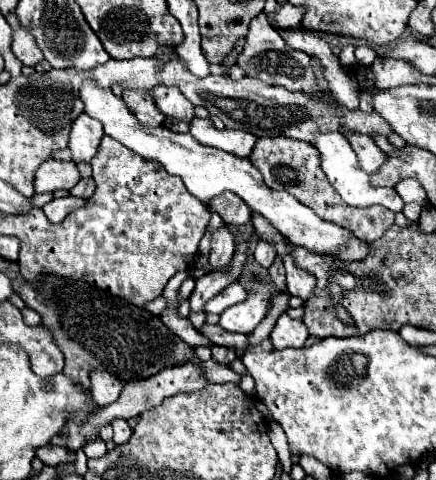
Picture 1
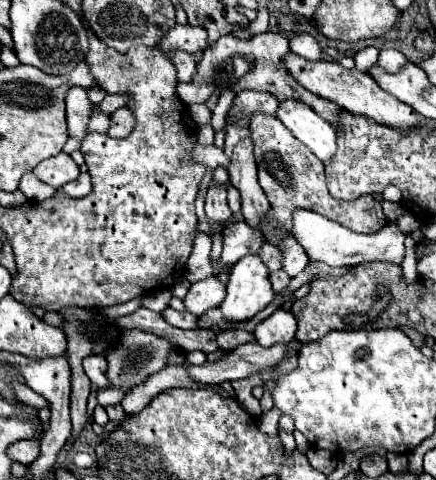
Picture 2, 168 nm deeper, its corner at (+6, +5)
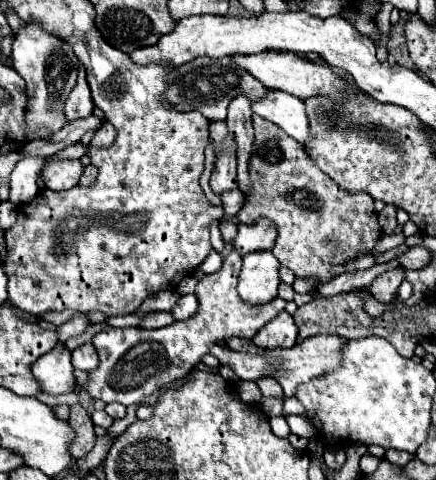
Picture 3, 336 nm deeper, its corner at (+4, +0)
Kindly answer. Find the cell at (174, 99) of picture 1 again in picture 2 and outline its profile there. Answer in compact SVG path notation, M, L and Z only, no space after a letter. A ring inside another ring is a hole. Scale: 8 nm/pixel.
M105 96L105 100L99 104L99 108L103 110L103 112L107 112L107 114L113 114L117 108L121 108L121 106L125 106L125 100L127 96Z

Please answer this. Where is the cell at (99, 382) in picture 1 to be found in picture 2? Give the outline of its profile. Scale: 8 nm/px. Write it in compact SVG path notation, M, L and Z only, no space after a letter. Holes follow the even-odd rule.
M91 354L89 358L83 358L83 368L85 368L85 374L89 376L89 380L99 386L99 388L105 388L109 386L109 380L105 376L105 368L107 368L107 360L105 356L101 354Z

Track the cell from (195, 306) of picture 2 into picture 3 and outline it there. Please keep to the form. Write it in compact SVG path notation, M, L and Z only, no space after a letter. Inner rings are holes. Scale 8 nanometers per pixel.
M189 293L189 295L183 295L183 297L177 301L177 305L173 307L171 313L175 315L177 321L185 321L185 319L189 319L189 317L193 317L193 315L197 313L197 307L199 307L197 295L195 295L195 293Z

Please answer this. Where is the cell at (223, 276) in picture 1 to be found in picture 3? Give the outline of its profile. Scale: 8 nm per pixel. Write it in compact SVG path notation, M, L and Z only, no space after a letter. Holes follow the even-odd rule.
M261 219L255 225L237 225L237 237L233 239L233 251L241 257L253 251L267 251L275 243L275 225L267 219Z

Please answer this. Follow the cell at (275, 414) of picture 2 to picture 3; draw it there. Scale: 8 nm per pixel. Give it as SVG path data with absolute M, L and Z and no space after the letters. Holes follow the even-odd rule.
M295 396L287 397L283 402L283 412L284 417L288 415L302 415L304 413L304 407L302 403L296 399Z

